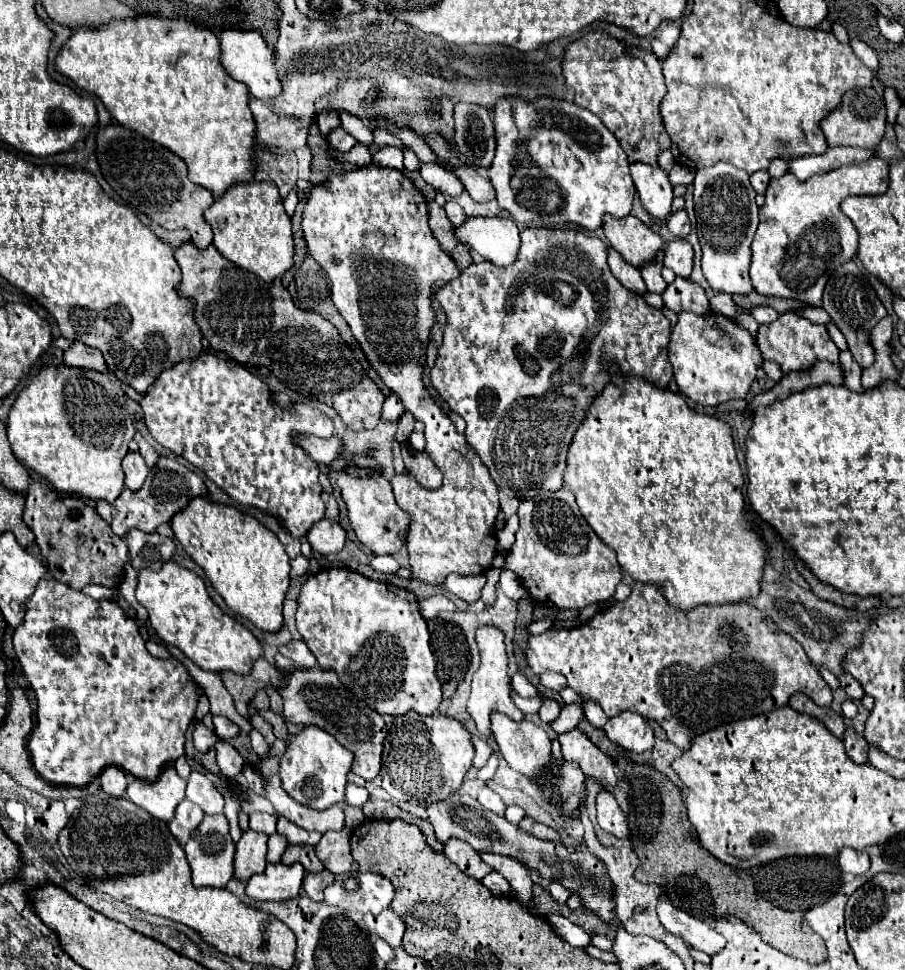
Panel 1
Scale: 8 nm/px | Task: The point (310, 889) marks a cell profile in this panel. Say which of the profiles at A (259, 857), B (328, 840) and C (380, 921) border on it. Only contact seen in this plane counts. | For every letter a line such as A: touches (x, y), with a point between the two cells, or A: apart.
A: apart
B: touches (329, 871)
C: apart

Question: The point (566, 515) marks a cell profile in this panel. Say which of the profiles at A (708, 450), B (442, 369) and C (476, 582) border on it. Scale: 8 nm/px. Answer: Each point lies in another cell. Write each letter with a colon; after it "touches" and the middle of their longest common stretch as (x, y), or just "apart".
A: touches (593, 528)
B: touches (542, 492)
C: apart

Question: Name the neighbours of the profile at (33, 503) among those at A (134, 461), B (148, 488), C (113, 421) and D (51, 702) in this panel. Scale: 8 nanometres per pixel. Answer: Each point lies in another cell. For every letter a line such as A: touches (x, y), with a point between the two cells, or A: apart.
A: apart
B: touches (107, 524)
C: touches (58, 490)
D: touches (64, 583)

